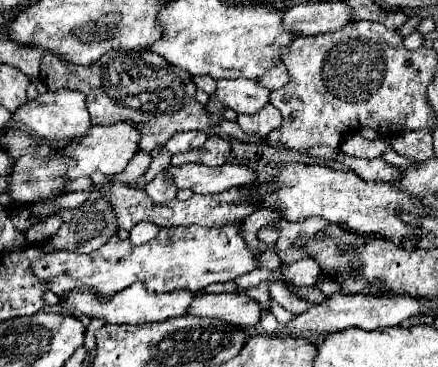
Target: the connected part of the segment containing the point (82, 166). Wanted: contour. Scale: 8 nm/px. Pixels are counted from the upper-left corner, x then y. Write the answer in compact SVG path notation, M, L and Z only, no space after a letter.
M115 122L109 126L93 126L85 136L75 138L67 148L63 148L65 154L73 156L77 160L77 166L69 168L67 176L71 180L79 176L91 176L93 172L103 172L105 176L113 178L115 174L123 172L123 168L129 164L129 160L139 152L139 140L141 132L131 122Z

